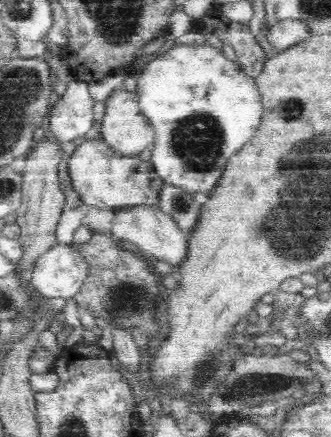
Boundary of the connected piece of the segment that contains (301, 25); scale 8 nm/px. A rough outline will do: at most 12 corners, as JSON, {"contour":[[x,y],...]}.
{"contour":[[308,21],[276,22],[266,37],[282,51],[310,36]]}

